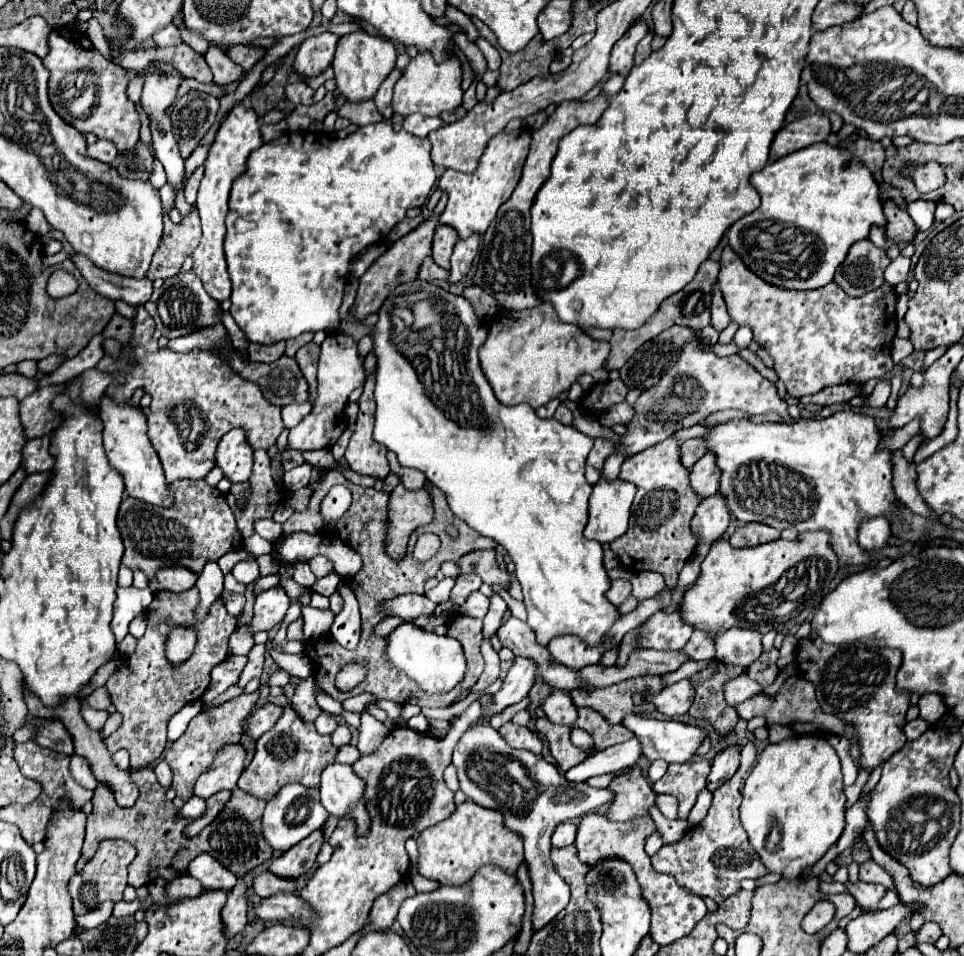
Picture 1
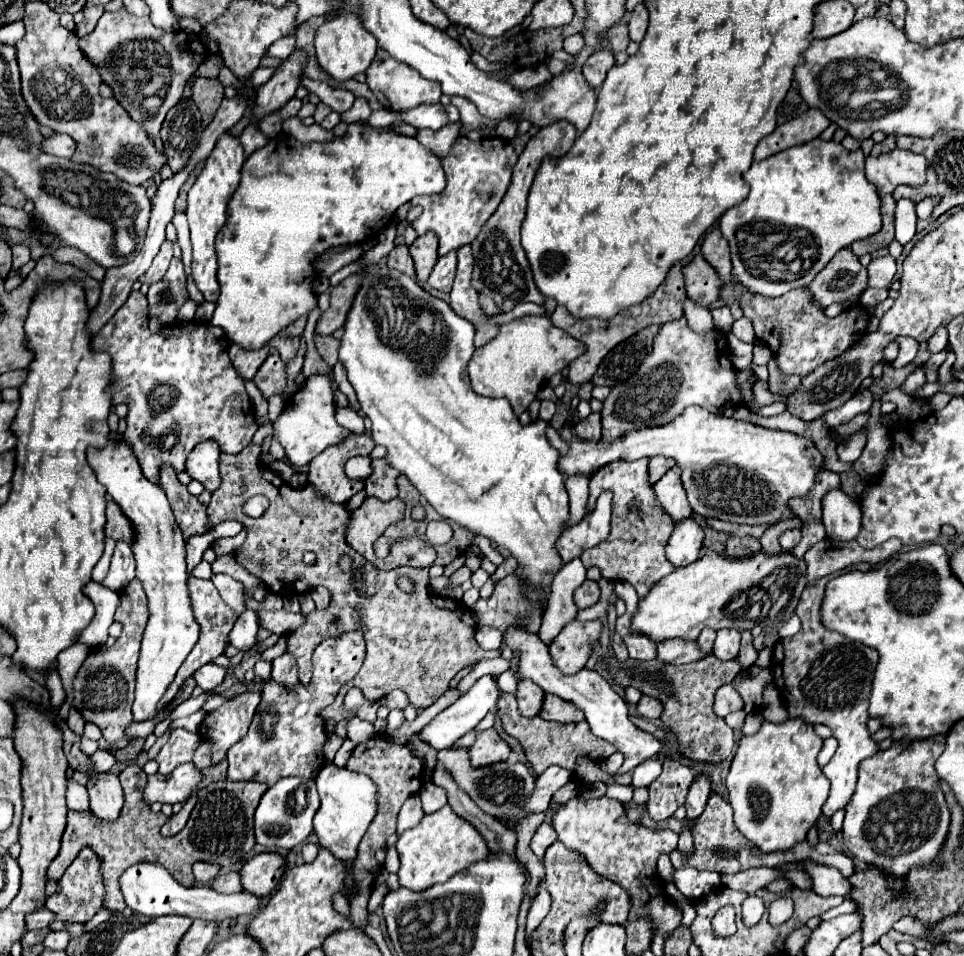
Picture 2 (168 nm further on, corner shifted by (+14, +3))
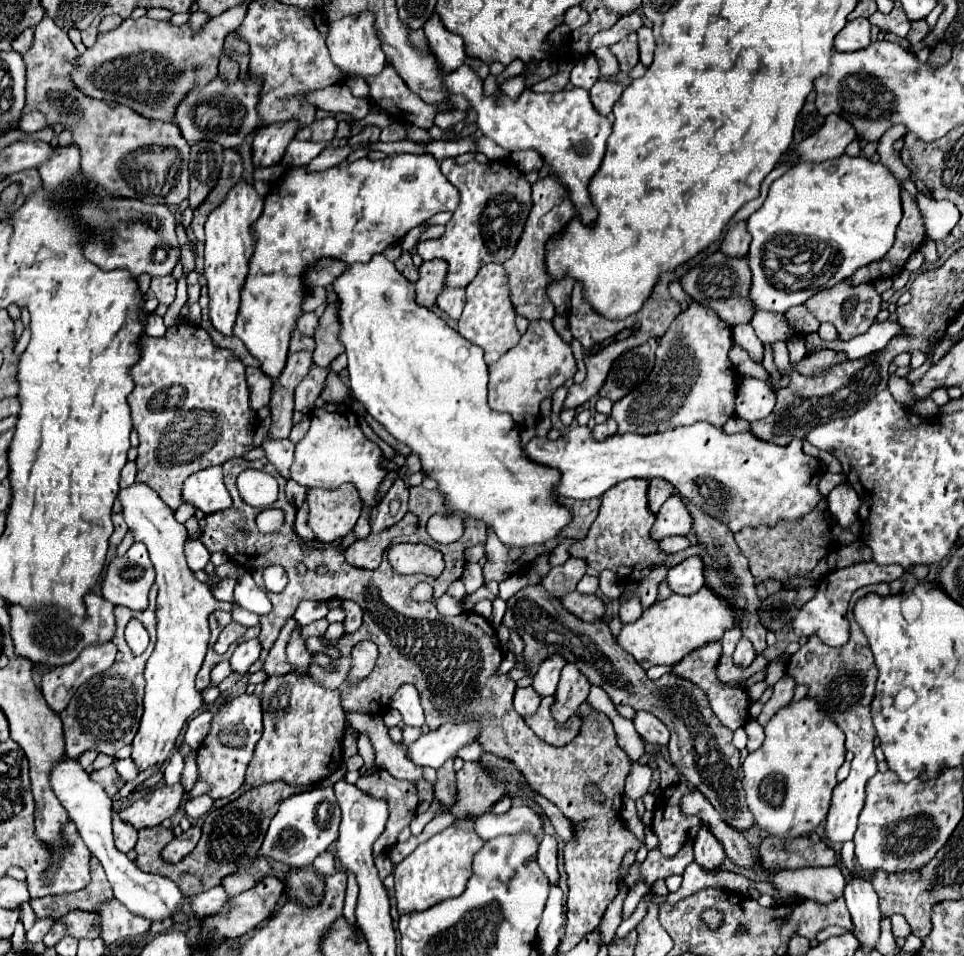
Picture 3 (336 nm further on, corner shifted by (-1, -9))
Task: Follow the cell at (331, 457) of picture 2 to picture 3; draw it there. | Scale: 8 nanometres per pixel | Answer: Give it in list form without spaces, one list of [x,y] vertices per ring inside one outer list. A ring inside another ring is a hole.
[[[341,484],[337,488],[309,490],[309,526],[315,538],[331,542],[353,530],[361,514],[361,496],[355,484]]]

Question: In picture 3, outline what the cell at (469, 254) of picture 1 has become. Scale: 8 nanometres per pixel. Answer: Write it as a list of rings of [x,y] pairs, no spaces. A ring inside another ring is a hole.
[[[445,286],[437,298],[437,306],[441,310],[445,310],[453,320],[457,320],[461,316],[465,304],[465,288],[449,288]]]

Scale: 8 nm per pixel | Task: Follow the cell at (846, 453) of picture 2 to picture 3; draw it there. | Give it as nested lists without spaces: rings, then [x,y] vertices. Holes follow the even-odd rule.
[[[839,472],[839,474],[823,474],[823,478],[821,478],[821,482],[819,482],[819,490],[823,492],[823,496],[827,496],[835,486],[839,486],[839,484],[843,484],[843,482],[847,482],[847,474],[845,472]]]

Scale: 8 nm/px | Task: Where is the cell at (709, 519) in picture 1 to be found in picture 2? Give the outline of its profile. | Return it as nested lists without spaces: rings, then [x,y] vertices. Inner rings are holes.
[[[686,518],[684,522],[676,524],[668,546],[666,546],[666,556],[668,562],[674,568],[682,568],[686,564],[692,564],[698,560],[698,552],[702,548],[702,536],[704,530],[698,522],[694,522],[692,518]]]

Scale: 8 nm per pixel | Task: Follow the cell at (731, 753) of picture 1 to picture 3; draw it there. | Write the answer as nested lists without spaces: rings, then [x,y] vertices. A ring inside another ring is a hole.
[[[707,824],[699,828],[697,838],[693,842],[693,850],[695,850],[695,862],[699,862],[709,870],[717,870],[725,858],[721,842],[715,838],[715,834],[709,830]]]

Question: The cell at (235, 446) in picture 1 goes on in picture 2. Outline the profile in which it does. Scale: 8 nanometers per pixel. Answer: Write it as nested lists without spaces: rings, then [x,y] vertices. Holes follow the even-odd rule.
[[[206,440],[200,442],[186,460],[186,472],[192,480],[198,480],[208,492],[214,492],[220,486],[220,472],[218,472],[218,456],[220,448],[216,442]]]

